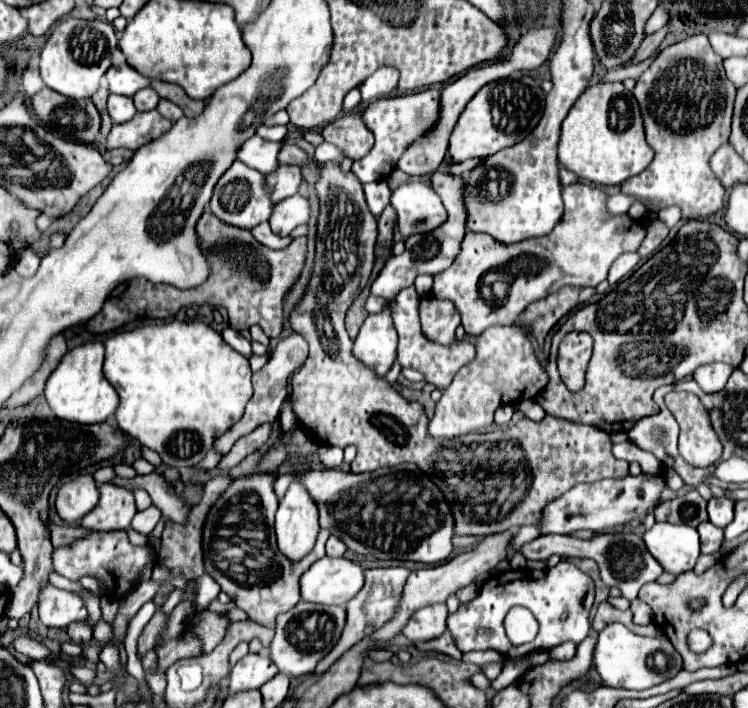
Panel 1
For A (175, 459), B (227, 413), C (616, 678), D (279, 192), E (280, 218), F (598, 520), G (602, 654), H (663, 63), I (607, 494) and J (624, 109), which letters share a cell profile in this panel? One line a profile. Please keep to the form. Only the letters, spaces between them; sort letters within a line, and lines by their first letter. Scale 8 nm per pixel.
A B
C G
D
E
F I
H
J

